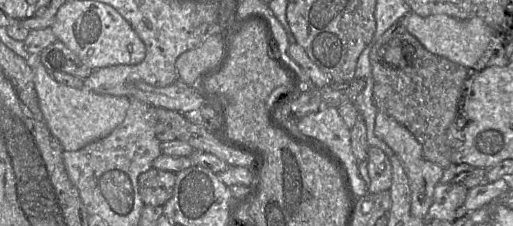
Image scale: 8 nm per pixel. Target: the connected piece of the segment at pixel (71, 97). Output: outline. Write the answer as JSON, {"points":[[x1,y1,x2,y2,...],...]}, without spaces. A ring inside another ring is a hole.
{"points":[[31,56,28,63,34,71,34,84,39,106,51,134,60,142,64,151,77,151,89,143,108,136,126,117,129,108,129,97,112,96,95,93,87,88,72,88,55,81,39,56]]}

